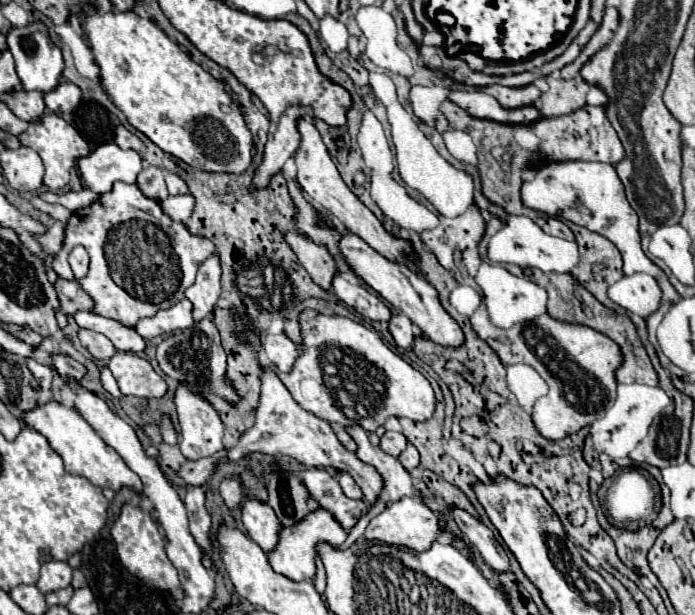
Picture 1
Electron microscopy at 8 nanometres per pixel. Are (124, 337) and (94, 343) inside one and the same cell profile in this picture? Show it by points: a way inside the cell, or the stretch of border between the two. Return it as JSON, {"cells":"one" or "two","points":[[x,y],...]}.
{"cells":"two","points":[[80,329],[93,330],[94,332],[104,334],[104,336],[107,336],[112,341],[112,344],[114,344],[117,351]]}

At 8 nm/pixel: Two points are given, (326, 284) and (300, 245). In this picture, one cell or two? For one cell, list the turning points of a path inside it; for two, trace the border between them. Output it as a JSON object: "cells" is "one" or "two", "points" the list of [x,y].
{"cells":"one","points":[[319,263]]}

